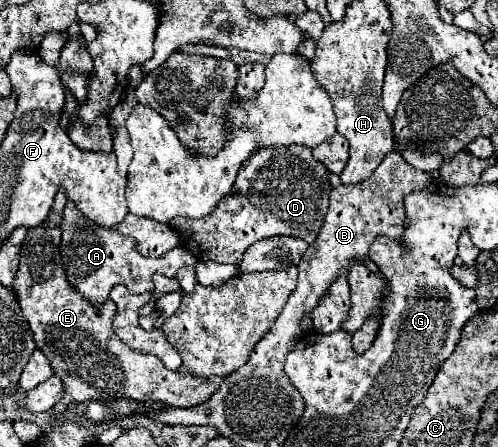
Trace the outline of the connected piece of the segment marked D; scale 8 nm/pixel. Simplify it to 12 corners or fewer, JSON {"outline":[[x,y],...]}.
{"outline":[[260,147],[204,219],[174,219],[198,261],[238,265],[268,237],[314,243],[328,169]]}

